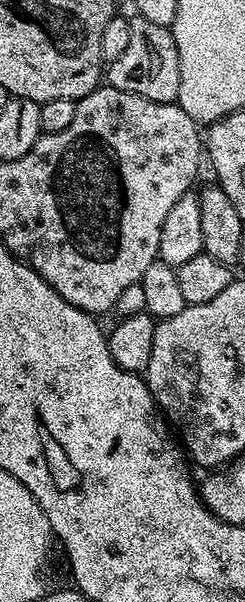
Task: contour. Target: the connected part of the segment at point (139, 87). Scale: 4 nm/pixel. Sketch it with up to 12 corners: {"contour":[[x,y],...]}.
{"contour":[[133,16],[111,88],[175,102],[180,64],[171,28]]}

